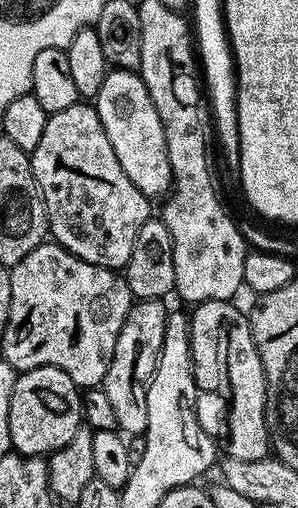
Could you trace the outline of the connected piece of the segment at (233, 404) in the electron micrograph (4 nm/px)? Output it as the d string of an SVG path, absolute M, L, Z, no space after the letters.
M244 310L236 314L236 318L228 318L228 322L232 322L232 326L228 326L228 334L226 335L226 372L228 373L228 389L227 397L232 397L228 402L228 450L227 453L233 458L240 461L257 461L259 458L269 457L270 443L268 441L268 429L266 428L266 376L262 368L262 360L258 356L258 348L254 344L254 336L252 335L252 324L249 315Z

